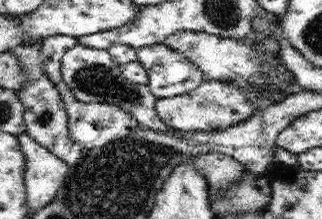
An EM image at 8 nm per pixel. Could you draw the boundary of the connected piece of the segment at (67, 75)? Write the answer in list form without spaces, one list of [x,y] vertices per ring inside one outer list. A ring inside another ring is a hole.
[[[75,43],[65,49],[61,57],[60,71],[63,82],[77,101],[83,103],[109,104],[131,116],[136,125],[151,129],[166,129],[156,110],[158,97],[146,85],[130,81],[121,72],[120,64],[112,60],[106,49]]]

